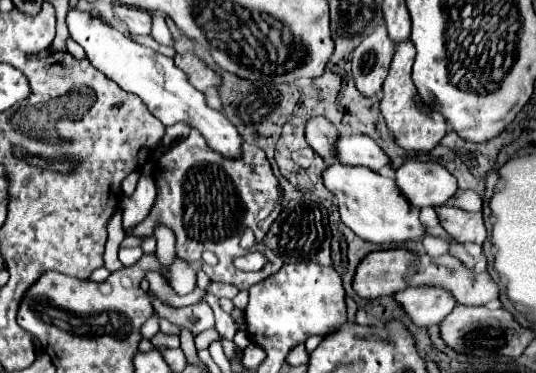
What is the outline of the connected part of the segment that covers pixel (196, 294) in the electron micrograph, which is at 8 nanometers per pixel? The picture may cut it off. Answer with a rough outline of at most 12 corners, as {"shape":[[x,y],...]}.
{"shape":[[147,273],[153,295],[171,307],[193,305],[205,291],[177,295],[159,273]]}

